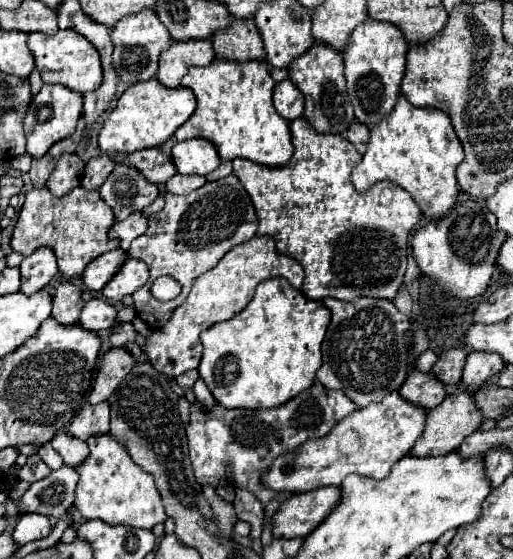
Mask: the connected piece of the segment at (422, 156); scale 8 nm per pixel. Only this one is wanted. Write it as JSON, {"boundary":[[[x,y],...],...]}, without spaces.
{"boundary":[[[399,94],[397,106],[393,106],[389,118],[371,126],[367,152],[353,168],[351,180],[357,190],[367,190],[375,182],[387,178],[407,190],[427,218],[443,218],[459,194],[455,168],[461,160],[463,146],[449,122],[449,116],[441,114],[441,110],[417,108],[403,94]]]}

